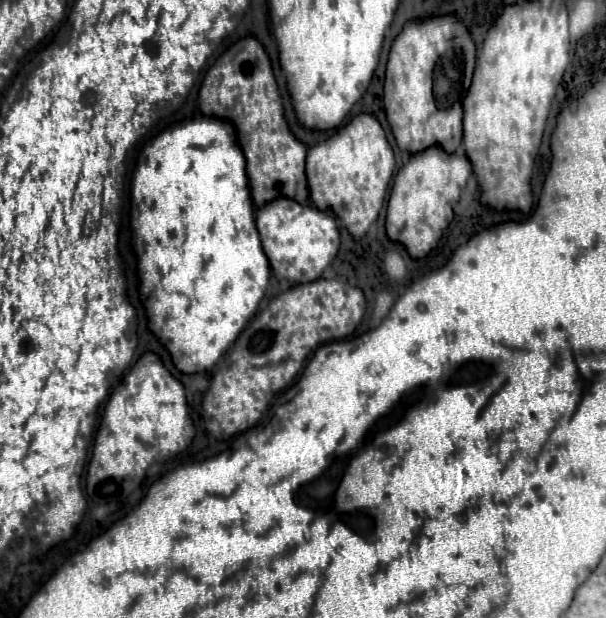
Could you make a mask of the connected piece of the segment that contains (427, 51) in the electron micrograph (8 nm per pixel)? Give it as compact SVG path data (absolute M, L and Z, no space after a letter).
M431 17L427 21L411 21L393 41L387 73L385 73L385 113L395 135L397 147L407 153L419 153L433 145L443 147L445 153L455 155L461 151L461 115L463 99L471 87L475 67L475 45L467 29L453 17Z

